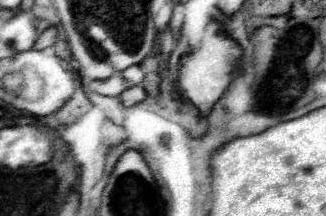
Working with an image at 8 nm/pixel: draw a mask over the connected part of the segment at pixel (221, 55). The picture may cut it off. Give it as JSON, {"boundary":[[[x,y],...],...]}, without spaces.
{"boundary":[[[211,21],[209,27],[207,27],[201,49],[181,57],[181,69],[179,69],[181,97],[185,101],[191,101],[201,111],[201,115],[207,115],[209,109],[213,107],[213,103],[223,95],[229,81],[233,79],[231,73],[233,73],[235,63],[239,61],[239,57],[241,57],[241,47],[235,41],[227,39],[223,35],[223,31],[219,29],[219,25],[215,21]]]}

